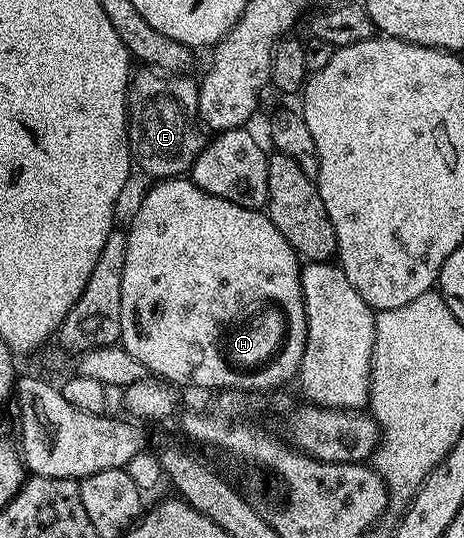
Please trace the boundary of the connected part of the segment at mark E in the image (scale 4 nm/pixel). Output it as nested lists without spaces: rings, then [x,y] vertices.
[[[143,66],[132,75],[129,81],[129,87],[127,90],[127,138],[131,145],[131,155],[134,163],[139,164],[148,172],[149,175],[155,176],[151,178],[175,178],[180,174],[186,173],[190,169],[191,164],[197,158],[197,154],[203,149],[205,143],[205,132],[201,127],[199,121],[199,84],[196,81],[190,80],[190,75],[187,74],[168,74],[166,72],[159,71],[158,68],[150,66]]]

